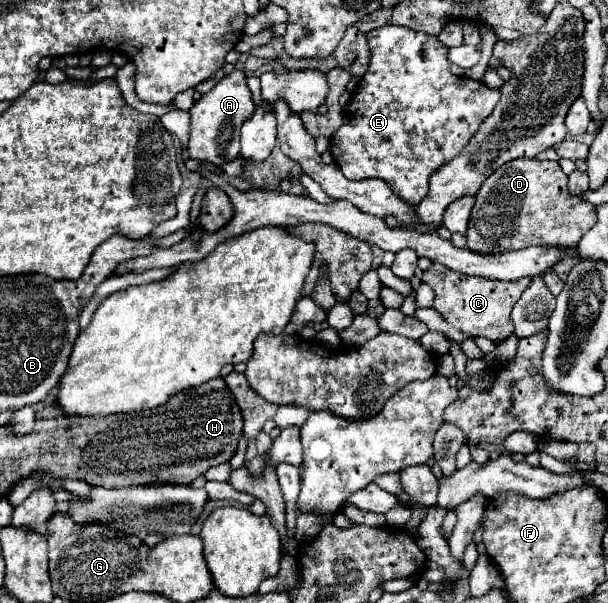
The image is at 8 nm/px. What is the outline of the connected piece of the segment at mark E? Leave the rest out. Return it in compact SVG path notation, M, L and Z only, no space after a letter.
M385 25L369 31L367 41L371 47L371 61L361 77L361 83L343 109L343 125L335 137L331 137L331 155L347 179L379 177L387 181L401 199L411 205L419 205L419 201L427 195L429 175L463 151L479 123L497 105L499 91L481 81L453 75L451 61L447 57L449 49L441 45L437 37L399 25Z

